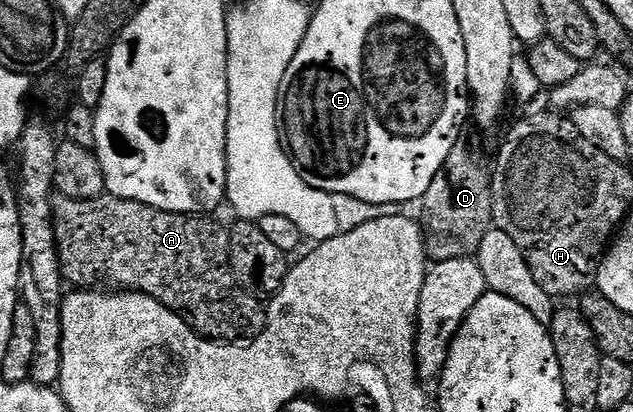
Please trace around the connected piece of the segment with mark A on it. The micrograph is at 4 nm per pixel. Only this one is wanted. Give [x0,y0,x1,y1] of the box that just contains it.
[53,196,265,344]

